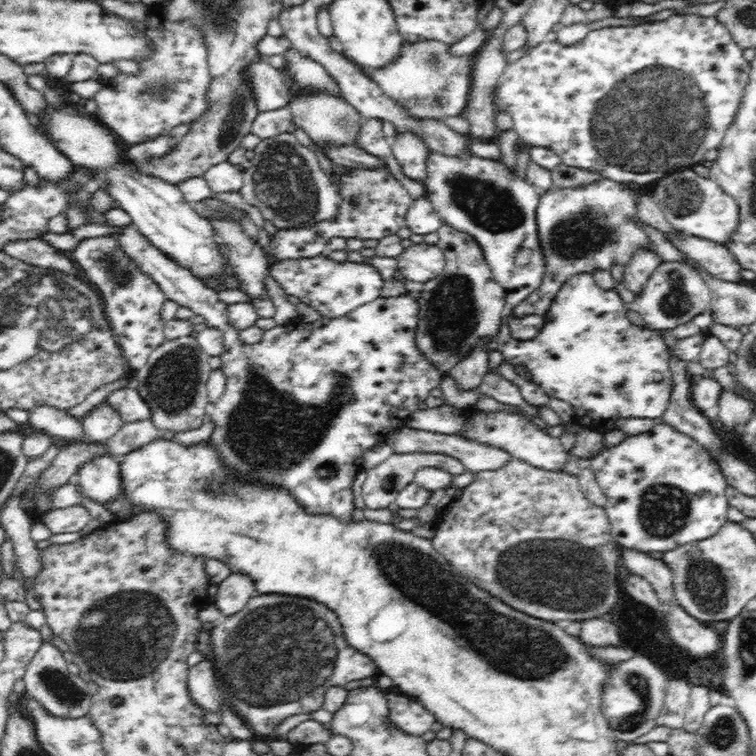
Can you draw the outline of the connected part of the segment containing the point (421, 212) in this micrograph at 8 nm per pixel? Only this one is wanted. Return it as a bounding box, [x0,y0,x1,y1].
[405,196,443,234]

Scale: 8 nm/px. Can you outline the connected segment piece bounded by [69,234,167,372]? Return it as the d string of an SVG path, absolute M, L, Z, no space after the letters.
M109 234L103 237L84 239L69 253L70 258L79 267L85 279L96 286L105 307L105 316L110 320L112 333L117 337L117 343L122 350L132 372L136 372L147 366L148 358L165 340L164 321L162 321L162 307L166 302L166 296L160 287L148 278L140 267L122 250L117 243L117 234Z

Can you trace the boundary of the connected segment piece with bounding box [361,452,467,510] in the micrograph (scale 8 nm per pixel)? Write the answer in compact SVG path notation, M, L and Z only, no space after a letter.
M414 453L414 454L392 454L384 462L380 462L367 470L367 476L362 484L361 495L364 499L365 506L372 508L372 510L382 510L382 508L392 508L394 507L394 502L398 492L404 490L410 482L414 480L414 473L418 472L420 468L424 466L434 466L440 468L458 476L458 474L464 474L467 471L467 468L459 461L456 460L453 456L448 456L447 454L428 454Z

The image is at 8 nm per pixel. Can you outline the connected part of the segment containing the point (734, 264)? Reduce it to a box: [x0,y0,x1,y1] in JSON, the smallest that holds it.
[666,233,741,282]

